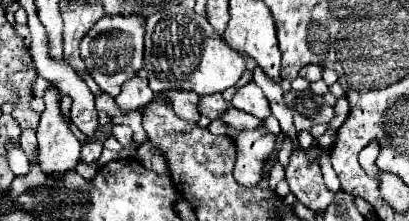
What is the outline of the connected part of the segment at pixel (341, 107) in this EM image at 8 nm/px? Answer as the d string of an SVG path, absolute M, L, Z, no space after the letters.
M340 97L334 109L336 109L336 117L334 117L334 121L330 121L330 133L334 133L336 127L340 127L340 123L346 121L346 117L348 117L348 113L350 113L348 99L346 99L346 97Z

